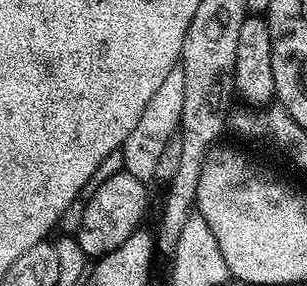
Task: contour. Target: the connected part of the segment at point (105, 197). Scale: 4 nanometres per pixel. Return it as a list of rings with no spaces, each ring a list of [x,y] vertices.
[[[118,170],[98,184],[91,189],[92,197],[85,202],[84,213],[80,216],[80,229],[74,232],[74,239],[89,258],[99,258],[118,250],[118,246],[145,223],[144,211],[148,208],[149,185],[125,170]]]

